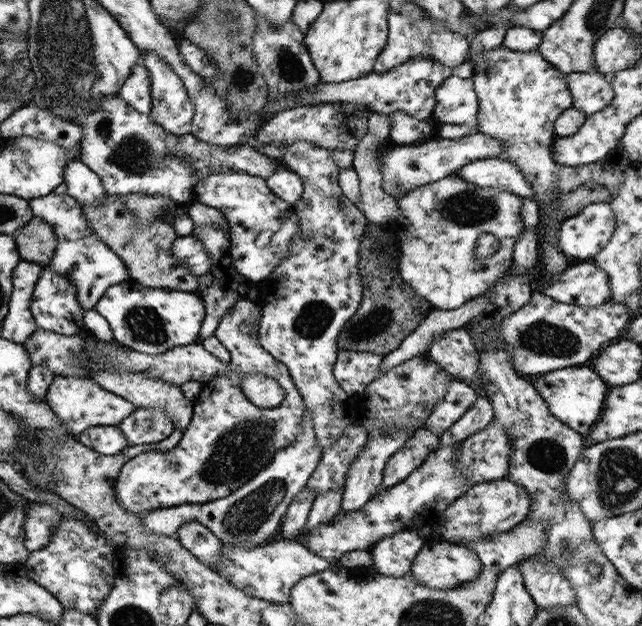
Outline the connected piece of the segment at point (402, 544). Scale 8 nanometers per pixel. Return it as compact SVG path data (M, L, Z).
M399 528L394 535L378 541L369 553L373 558L371 570L382 576L405 577L424 546L425 540L418 533Z

